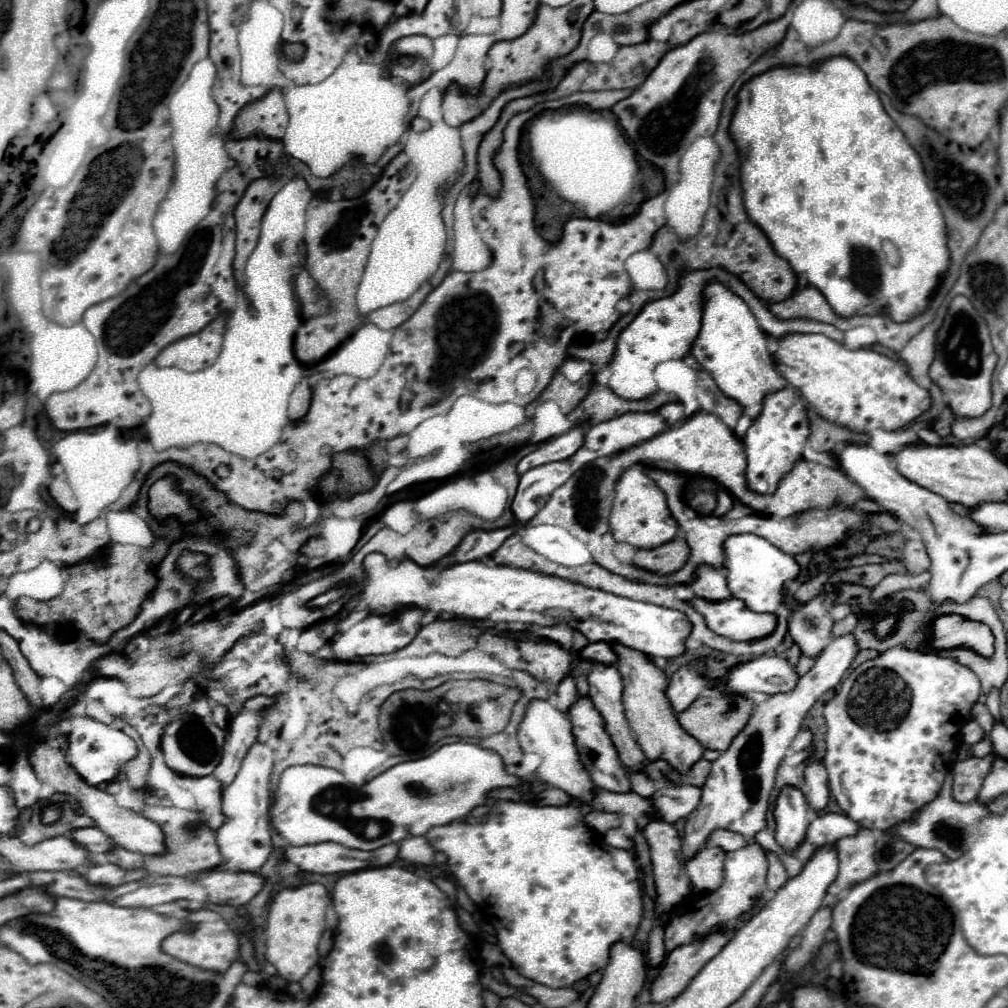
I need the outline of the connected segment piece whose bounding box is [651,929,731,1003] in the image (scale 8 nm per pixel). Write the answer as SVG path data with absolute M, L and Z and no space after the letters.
M715 929L707 937L691 945L681 945L673 949L665 959L659 977L651 983L651 999L661 1003L681 995L691 979L701 971L701 967L723 949L729 937L731 933L719 933L719 929Z

